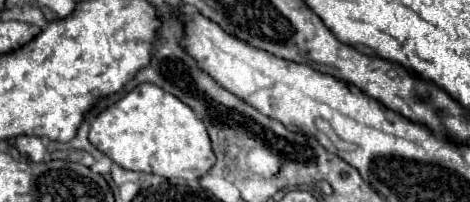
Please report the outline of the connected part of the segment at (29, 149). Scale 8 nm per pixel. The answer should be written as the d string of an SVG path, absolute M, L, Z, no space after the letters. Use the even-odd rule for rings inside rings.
M26 134L18 136L16 138L16 148L30 162L42 162L44 154L46 154L46 146L44 146L42 138L38 138L38 136L26 136Z

